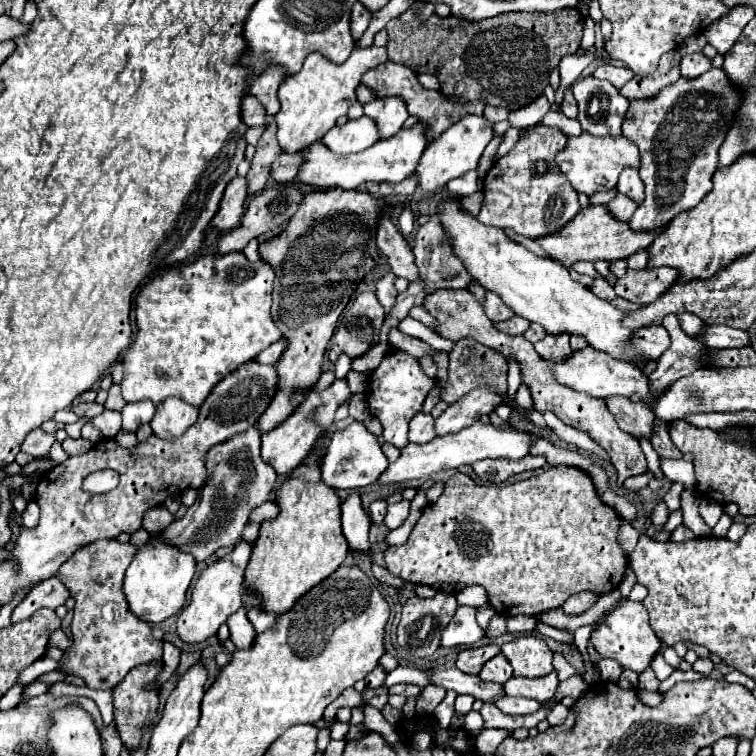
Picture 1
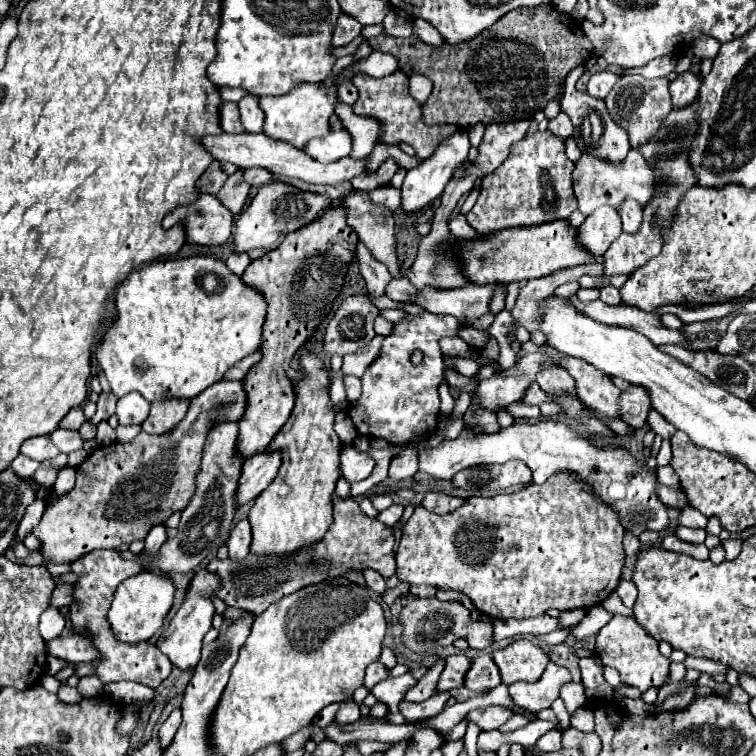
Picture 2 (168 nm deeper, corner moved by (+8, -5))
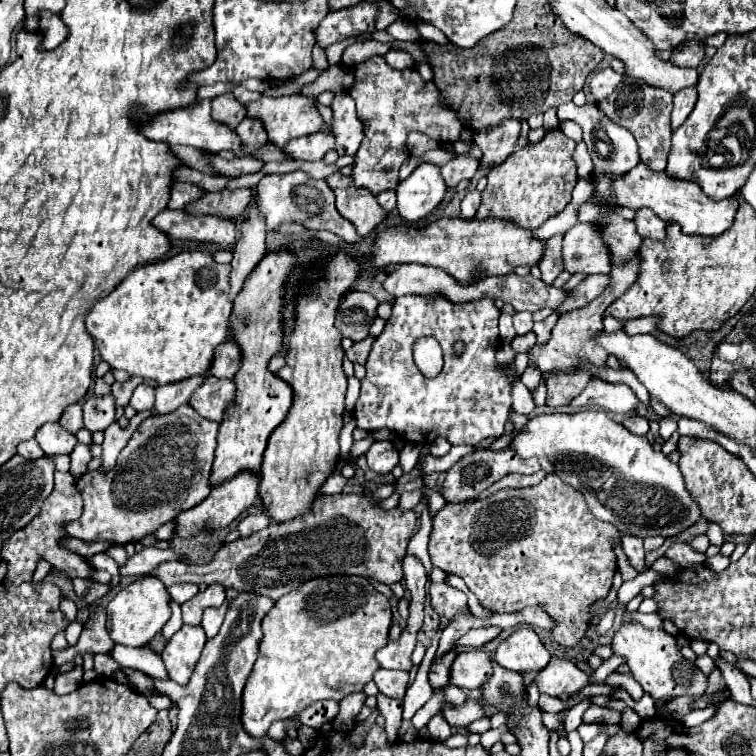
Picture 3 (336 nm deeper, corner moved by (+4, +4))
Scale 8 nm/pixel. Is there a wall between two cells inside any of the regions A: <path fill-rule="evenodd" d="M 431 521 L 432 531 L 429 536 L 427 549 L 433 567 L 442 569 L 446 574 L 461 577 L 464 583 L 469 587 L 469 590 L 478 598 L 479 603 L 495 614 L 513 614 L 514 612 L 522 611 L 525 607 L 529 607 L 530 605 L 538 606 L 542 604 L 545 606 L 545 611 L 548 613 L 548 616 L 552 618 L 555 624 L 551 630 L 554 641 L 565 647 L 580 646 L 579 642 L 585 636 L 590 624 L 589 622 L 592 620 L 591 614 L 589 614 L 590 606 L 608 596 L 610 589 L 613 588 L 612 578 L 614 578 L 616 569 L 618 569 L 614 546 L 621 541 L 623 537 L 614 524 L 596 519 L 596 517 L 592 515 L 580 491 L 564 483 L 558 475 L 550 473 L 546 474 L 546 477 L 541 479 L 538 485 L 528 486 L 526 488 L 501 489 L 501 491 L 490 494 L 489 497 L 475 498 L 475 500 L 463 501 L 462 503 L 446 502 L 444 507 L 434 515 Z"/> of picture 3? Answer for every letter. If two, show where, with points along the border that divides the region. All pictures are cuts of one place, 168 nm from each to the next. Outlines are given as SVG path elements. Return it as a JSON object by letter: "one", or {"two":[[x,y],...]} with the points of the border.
{"A":"one"}

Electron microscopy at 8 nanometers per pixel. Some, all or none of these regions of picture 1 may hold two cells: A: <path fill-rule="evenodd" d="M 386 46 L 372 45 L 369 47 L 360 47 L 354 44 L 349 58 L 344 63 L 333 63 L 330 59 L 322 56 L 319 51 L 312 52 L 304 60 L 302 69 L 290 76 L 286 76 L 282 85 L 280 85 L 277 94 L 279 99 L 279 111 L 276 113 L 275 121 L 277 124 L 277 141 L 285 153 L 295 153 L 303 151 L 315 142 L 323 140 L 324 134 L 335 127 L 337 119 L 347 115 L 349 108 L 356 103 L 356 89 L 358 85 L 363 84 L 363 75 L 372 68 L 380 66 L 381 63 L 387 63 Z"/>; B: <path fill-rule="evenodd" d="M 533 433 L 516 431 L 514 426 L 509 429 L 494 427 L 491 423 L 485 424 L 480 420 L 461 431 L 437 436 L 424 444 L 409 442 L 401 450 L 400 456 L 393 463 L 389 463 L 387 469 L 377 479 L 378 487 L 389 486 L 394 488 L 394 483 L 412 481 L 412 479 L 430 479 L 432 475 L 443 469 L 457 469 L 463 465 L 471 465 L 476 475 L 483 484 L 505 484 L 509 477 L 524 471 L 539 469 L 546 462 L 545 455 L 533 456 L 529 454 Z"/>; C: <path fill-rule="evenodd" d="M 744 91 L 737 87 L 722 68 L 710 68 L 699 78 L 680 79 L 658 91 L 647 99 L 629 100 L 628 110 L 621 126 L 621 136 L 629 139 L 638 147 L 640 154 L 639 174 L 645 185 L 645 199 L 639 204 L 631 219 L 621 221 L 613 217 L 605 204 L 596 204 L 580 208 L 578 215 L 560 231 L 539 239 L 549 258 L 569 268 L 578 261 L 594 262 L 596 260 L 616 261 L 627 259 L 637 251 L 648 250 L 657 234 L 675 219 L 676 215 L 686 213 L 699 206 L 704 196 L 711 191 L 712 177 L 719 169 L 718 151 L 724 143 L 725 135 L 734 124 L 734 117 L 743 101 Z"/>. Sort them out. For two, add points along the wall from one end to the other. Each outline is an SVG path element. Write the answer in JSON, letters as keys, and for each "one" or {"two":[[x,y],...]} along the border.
{"A":"one","B":{"two":[[528,454],[516,459],[487,457],[476,460],[471,465]]},"C":{"two":[[629,220],[628,224],[635,230],[656,229],[659,226],[664,226]]}}

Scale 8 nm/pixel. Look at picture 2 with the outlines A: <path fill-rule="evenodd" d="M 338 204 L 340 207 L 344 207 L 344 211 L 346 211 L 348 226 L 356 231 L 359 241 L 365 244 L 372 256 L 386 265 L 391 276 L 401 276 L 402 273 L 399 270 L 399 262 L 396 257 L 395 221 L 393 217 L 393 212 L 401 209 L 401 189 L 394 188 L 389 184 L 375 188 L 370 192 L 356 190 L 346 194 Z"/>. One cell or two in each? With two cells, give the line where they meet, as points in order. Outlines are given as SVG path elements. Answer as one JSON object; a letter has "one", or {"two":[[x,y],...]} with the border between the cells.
{"A":{"two":[[368,192],[368,197],[373,202],[387,207],[392,212]]}}

